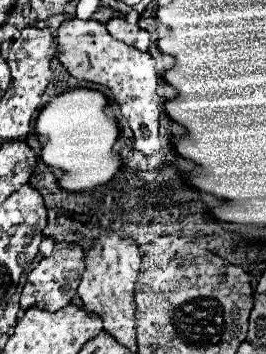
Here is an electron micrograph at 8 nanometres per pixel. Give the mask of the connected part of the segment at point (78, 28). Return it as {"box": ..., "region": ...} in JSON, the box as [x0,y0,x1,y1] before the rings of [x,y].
{"box":[56,17,164,149],"region":[[[72,17],[68,21],[64,21],[58,31],[56,31],[56,55],[60,59],[60,63],[68,69],[68,73],[76,79],[84,79],[84,81],[92,81],[92,83],[100,83],[100,85],[106,85],[116,103],[120,105],[120,111],[122,115],[128,119],[128,125],[132,127],[134,131],[134,145],[140,149],[144,147],[152,147],[150,145],[150,137],[156,137],[158,133],[158,125],[160,125],[160,113],[164,111],[164,97],[160,97],[156,91],[158,91],[158,73],[154,69],[154,57],[150,53],[142,53],[130,45],[124,45],[122,41],[114,39],[108,31],[106,31],[106,25],[100,23],[100,21],[94,21],[94,19],[78,19],[78,17]]]}

